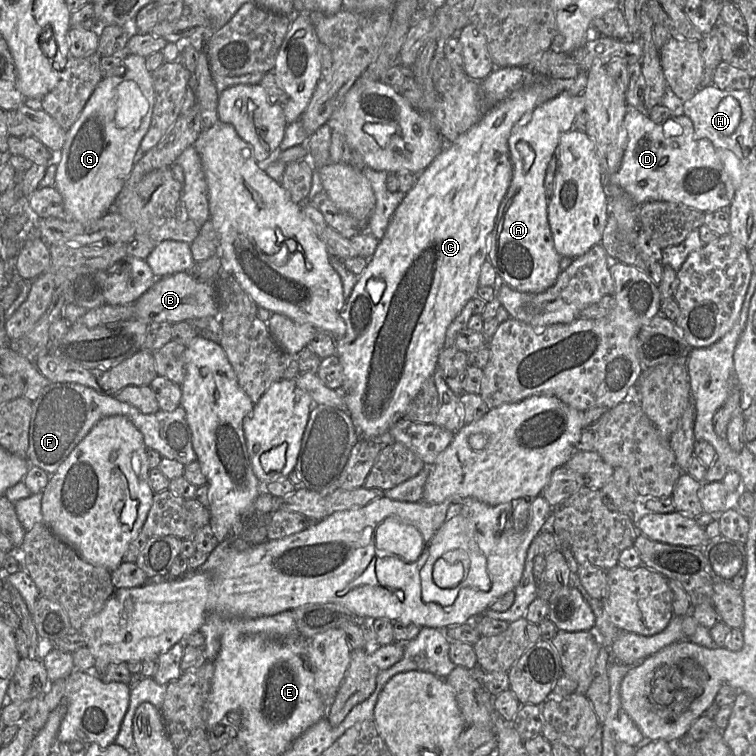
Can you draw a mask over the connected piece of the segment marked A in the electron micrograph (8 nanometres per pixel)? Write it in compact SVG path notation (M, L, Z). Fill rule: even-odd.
M561 93L535 107L526 124L516 124L508 138L512 178L495 218L489 236L487 261L495 268L502 282L525 293L540 293L556 282L561 257L553 242L547 219L549 198L544 188L547 166L563 133L573 128L575 117L584 111L583 94Z

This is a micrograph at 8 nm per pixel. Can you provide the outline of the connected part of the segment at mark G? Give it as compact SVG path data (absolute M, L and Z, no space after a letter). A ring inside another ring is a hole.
M126 54L123 65L115 70L115 75L104 77L91 97L87 101L84 109L81 111L77 120L73 123L66 133L66 139L61 151L57 154L57 171L55 176L55 188L59 191L63 198L66 217L80 223L90 223L103 217L106 213L113 209L113 204L119 193L121 192L126 180L128 179L133 167L134 157L140 146L143 137L146 135L152 120L152 113L155 103L155 91L152 73L146 67L146 58L136 54Z

